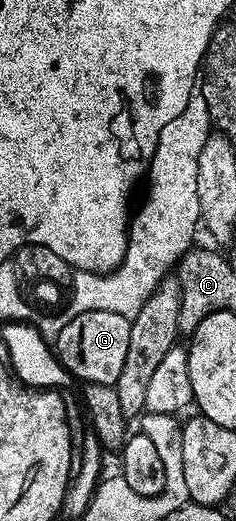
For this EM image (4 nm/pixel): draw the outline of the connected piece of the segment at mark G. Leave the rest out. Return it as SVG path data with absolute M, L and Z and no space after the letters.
M83 312L59 332L55 353L74 379L116 387L119 372L123 372L123 360L127 360L127 343L131 340L129 323L130 319L119 316L119 312Z

